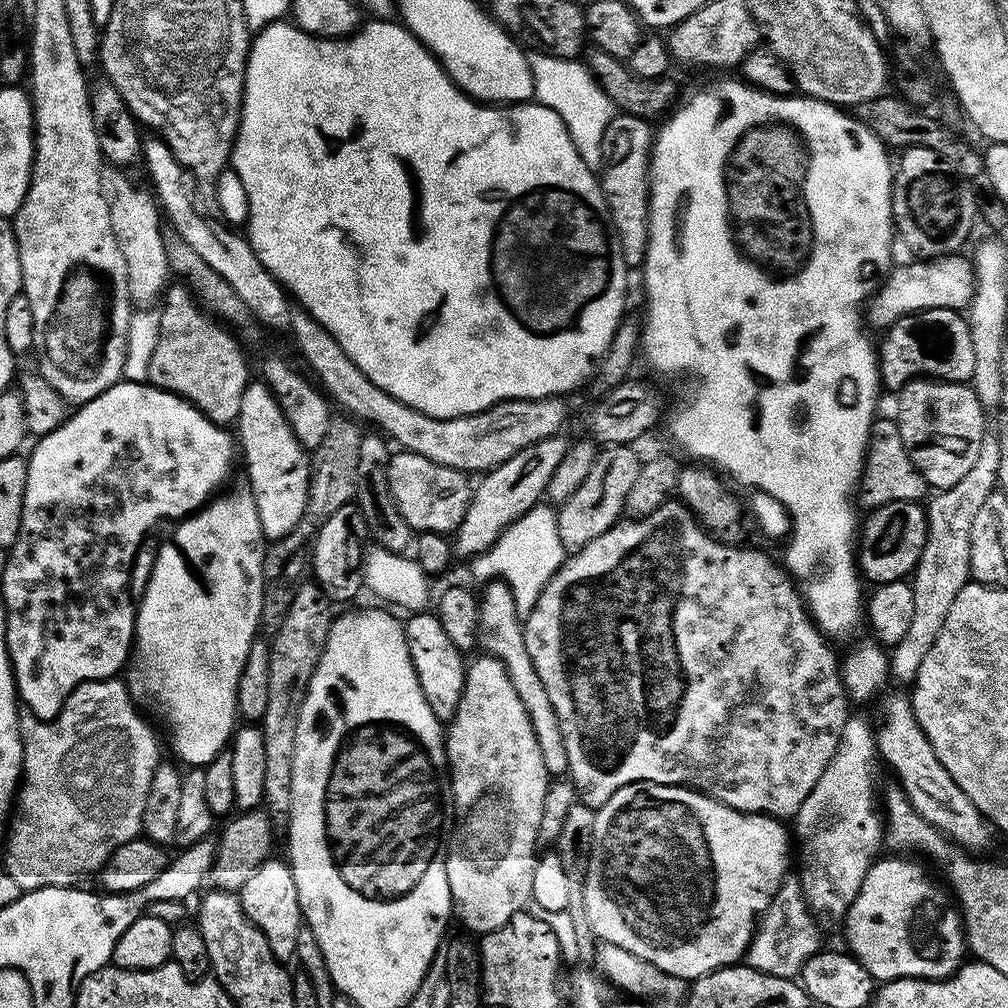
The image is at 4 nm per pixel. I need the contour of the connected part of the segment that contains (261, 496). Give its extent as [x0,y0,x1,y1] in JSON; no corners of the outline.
[234,382,312,541]

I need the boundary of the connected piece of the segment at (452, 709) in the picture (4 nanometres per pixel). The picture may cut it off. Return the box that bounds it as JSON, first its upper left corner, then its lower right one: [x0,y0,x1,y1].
[404,611,465,722]

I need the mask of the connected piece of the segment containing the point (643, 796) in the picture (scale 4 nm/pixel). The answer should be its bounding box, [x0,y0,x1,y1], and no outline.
[584,782,790,982]

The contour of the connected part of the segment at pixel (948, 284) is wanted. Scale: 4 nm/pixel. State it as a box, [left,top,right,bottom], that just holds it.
[866,254,978,330]

